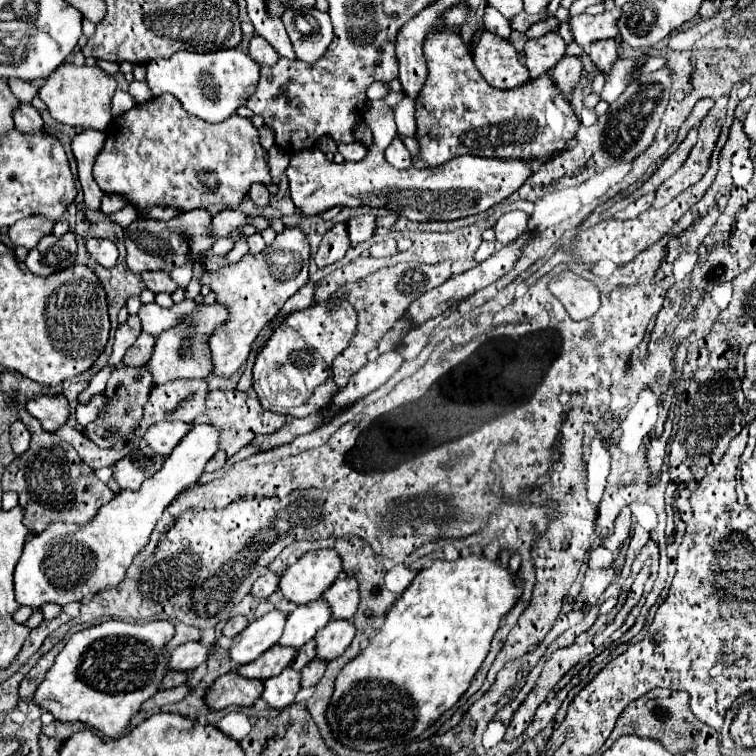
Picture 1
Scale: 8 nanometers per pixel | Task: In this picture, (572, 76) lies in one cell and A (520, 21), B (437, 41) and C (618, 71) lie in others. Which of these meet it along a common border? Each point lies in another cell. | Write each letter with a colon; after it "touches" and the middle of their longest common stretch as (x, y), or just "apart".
A: apart
B: touches (555, 85)
C: apart

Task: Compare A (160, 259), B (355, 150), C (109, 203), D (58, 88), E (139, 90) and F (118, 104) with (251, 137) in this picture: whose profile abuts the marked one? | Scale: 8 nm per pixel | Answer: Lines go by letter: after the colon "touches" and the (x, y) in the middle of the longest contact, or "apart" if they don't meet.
A: touches (197, 208)
B: apart
C: touches (119, 194)
D: touches (108, 124)
E: touches (145, 101)
F: touches (125, 111)

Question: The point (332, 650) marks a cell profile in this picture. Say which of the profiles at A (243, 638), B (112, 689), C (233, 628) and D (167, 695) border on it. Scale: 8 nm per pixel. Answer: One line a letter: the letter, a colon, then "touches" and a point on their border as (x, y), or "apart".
A: apart
B: apart
C: apart
D: apart

